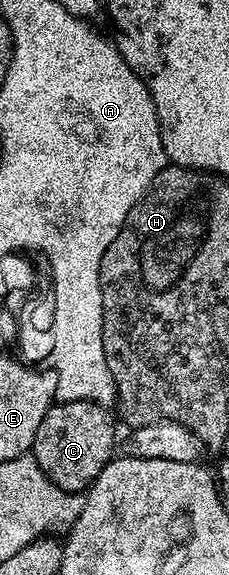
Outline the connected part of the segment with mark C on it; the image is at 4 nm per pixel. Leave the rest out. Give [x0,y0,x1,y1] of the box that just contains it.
[31,399,118,493]

